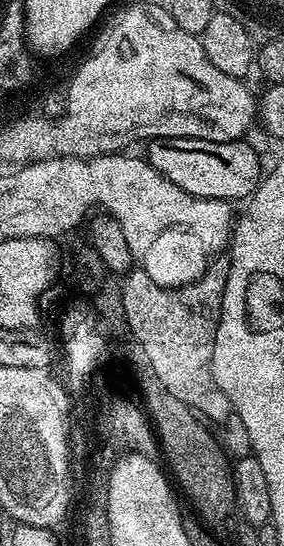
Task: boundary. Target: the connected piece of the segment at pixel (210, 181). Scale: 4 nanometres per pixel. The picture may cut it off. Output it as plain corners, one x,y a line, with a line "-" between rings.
157,137
146,142
145,160
189,195
239,203
255,192
261,180
259,153
247,143
243,139
217,143
192,137

